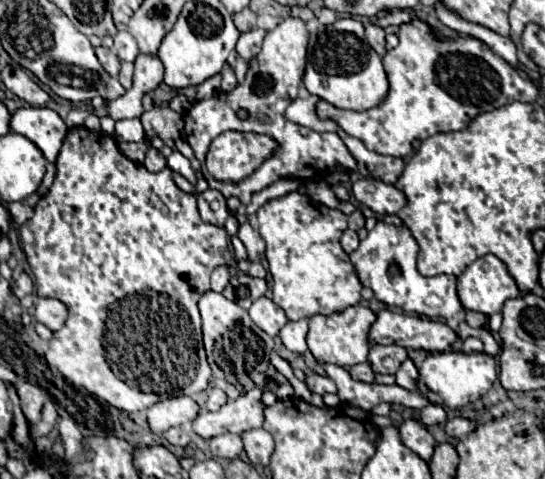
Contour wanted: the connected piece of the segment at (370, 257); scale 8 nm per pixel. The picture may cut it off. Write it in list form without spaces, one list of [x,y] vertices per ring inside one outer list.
[[[376,222],[376,226],[368,232],[364,240],[360,240],[360,246],[350,254],[350,260],[358,272],[358,278],[362,286],[372,288],[374,296],[384,302],[386,306],[398,306],[404,312],[416,312],[418,316],[444,320],[462,340],[468,336],[480,338],[484,342],[484,352],[490,356],[496,356],[500,352],[498,342],[486,328],[470,328],[466,324],[466,310],[458,300],[456,294],[456,276],[432,276],[426,278],[416,270],[416,254],[418,244],[412,238],[410,230],[406,226],[392,226],[386,222]]]

